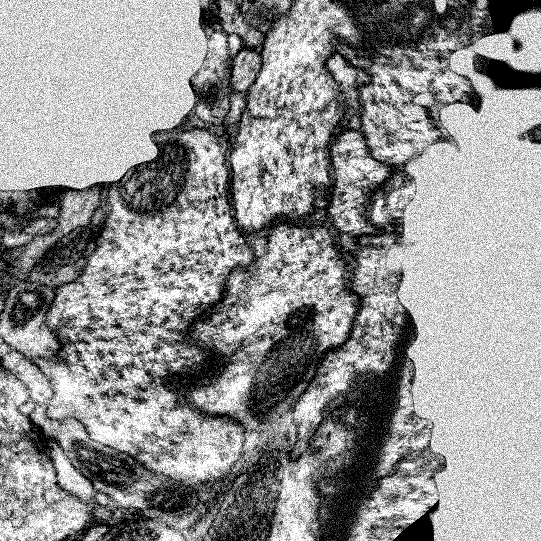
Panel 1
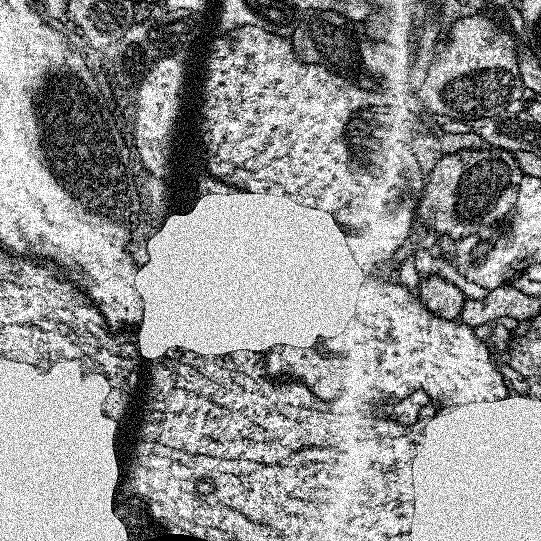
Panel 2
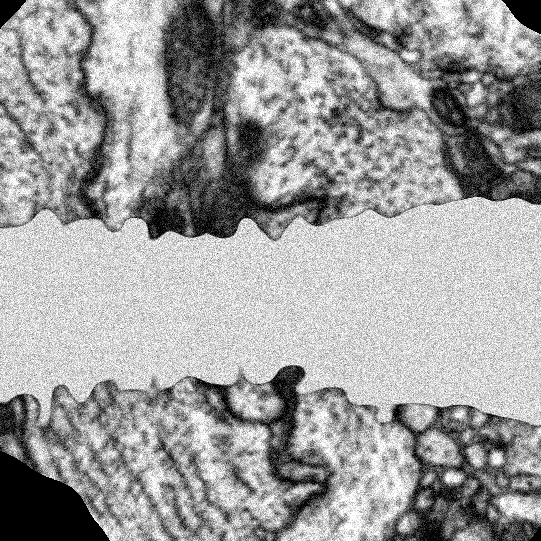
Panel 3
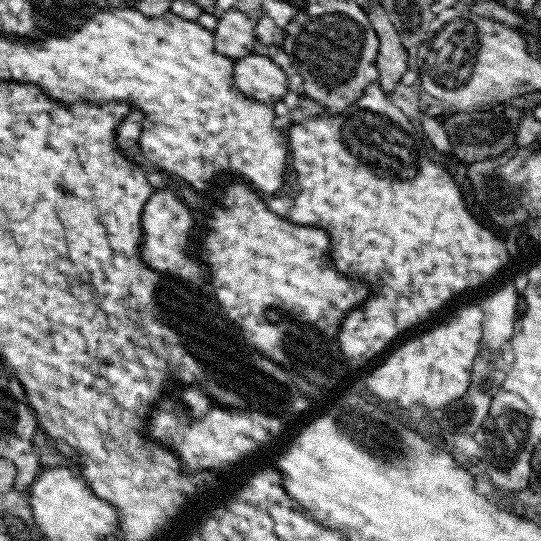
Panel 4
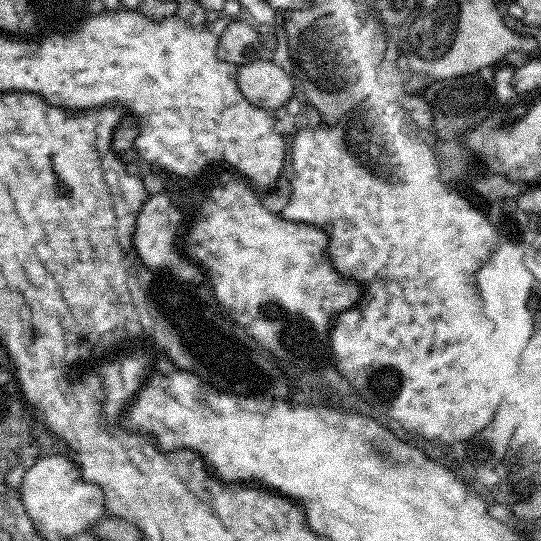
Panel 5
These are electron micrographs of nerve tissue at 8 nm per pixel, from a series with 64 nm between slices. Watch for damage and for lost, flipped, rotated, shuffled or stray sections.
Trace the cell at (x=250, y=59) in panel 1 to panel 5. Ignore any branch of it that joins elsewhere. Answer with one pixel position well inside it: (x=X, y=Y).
(x=263, y=83)

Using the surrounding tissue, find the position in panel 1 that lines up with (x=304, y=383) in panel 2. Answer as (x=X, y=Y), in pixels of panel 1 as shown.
(x=377, y=193)

